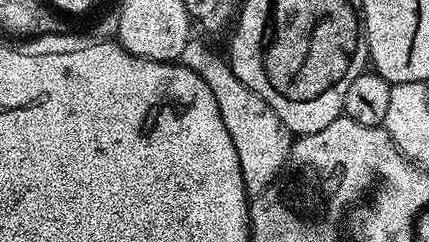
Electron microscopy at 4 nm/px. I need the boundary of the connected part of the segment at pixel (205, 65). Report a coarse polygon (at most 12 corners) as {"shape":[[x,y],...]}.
{"shape":[[198,38],[178,60],[216,96],[246,191],[281,173],[294,134]]}

